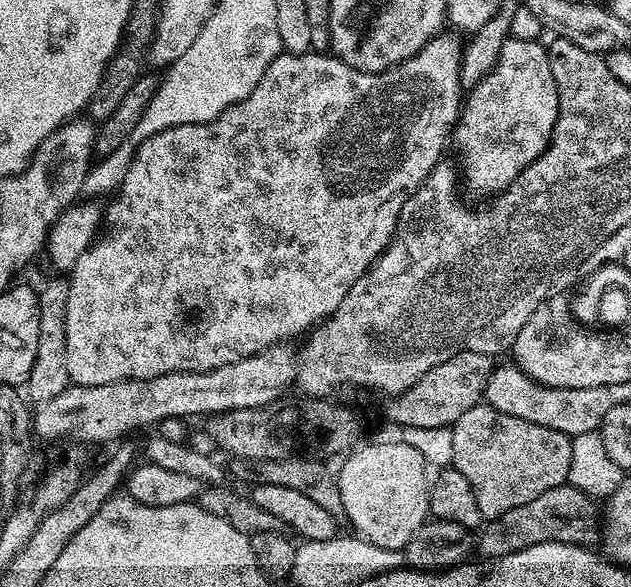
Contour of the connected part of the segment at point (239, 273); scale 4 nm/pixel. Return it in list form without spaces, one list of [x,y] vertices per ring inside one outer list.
[[[447,34],[436,35],[413,57],[377,73],[353,69],[331,53],[281,53],[269,69],[265,69],[253,93],[240,103],[227,107],[225,113],[213,121],[170,127],[138,144],[117,194],[110,200],[111,208],[108,206],[105,211],[106,222],[111,222],[111,228],[108,231],[106,228],[91,248],[81,253],[69,271],[65,353],[71,383],[77,387],[92,387],[122,379],[161,377],[178,371],[208,371],[241,361],[274,343],[294,340],[294,335],[302,336],[329,318],[337,305],[345,301],[345,293],[349,293],[355,282],[371,270],[372,263],[391,242],[405,201],[409,201],[425,177],[429,177],[431,170],[444,158],[443,146],[452,138],[461,114],[459,62],[463,56],[461,39]]]

